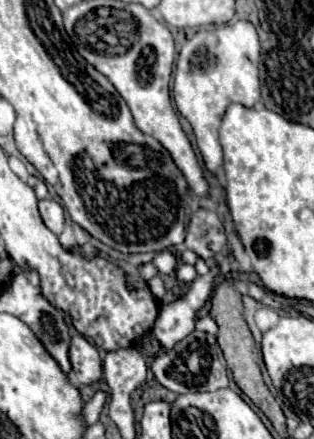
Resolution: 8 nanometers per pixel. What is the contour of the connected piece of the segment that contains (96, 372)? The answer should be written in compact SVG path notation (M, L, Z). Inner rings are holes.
M73 333L73 337L71 337L69 359L71 359L71 367L73 367L73 375L69 375L69 377L73 383L91 385L103 377L103 365L101 365L99 351L79 333Z

